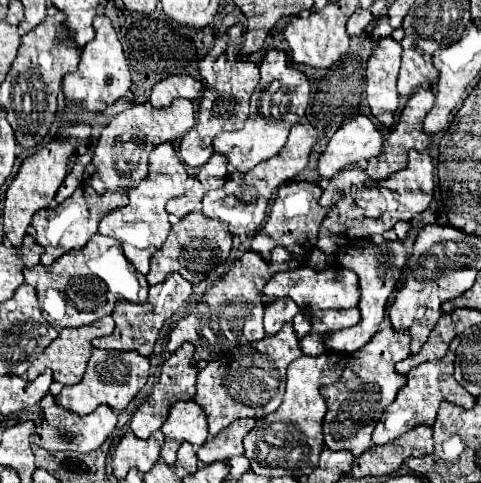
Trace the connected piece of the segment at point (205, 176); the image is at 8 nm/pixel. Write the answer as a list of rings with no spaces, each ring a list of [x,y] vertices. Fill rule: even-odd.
[[[219,153],[213,154],[206,164],[200,167],[198,181],[208,188],[221,188],[228,179],[228,160]]]

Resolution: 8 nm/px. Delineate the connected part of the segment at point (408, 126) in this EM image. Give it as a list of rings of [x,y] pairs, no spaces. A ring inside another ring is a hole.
[[[419,88],[411,98],[409,98],[409,102],[407,102],[407,106],[403,108],[403,112],[401,112],[401,116],[399,116],[399,124],[395,126],[395,130],[389,134],[389,138],[385,140],[385,150],[381,150],[381,154],[377,156],[377,158],[371,158],[369,162],[367,162],[367,168],[365,168],[365,172],[367,172],[367,176],[371,178],[371,180],[385,180],[385,178],[389,178],[389,174],[393,174],[393,172],[397,172],[397,170],[403,170],[405,166],[407,166],[407,152],[409,150],[419,150],[419,152],[423,152],[429,144],[431,144],[431,136],[427,136],[425,132],[423,132],[423,120],[425,120],[425,116],[429,114],[429,110],[433,108],[433,102],[435,102],[435,96],[431,94],[431,90],[427,90],[427,88]]]

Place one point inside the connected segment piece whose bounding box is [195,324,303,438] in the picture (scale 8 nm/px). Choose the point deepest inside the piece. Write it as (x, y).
(250, 383)

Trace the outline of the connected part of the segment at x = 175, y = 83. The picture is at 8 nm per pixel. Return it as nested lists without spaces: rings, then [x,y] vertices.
[[[171,76],[153,86],[149,102],[153,108],[165,108],[179,96],[187,100],[195,100],[201,88],[203,84],[191,76]]]

